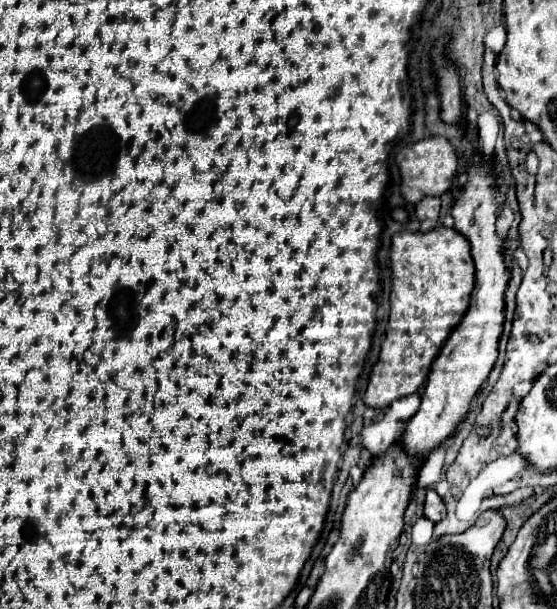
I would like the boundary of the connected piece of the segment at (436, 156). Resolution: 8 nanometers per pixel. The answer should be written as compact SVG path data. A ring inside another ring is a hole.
M427 137L413 145L407 145L395 155L395 161L401 171L401 193L411 205L419 203L423 197L441 197L451 187L457 171L455 151L445 137Z

